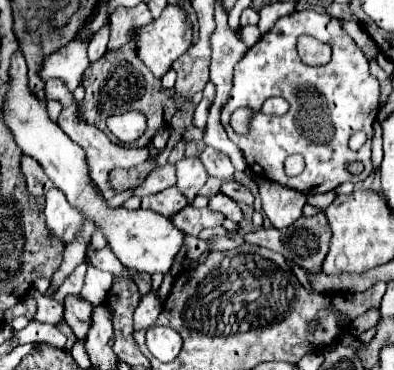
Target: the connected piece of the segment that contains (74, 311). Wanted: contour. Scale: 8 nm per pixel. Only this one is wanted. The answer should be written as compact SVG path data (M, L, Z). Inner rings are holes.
M69 295L69 297L65 299L65 321L67 321L67 325L73 329L75 337L77 337L81 343L85 341L85 333L89 331L91 313L93 313L93 305L89 305L87 301L77 299L75 295Z

